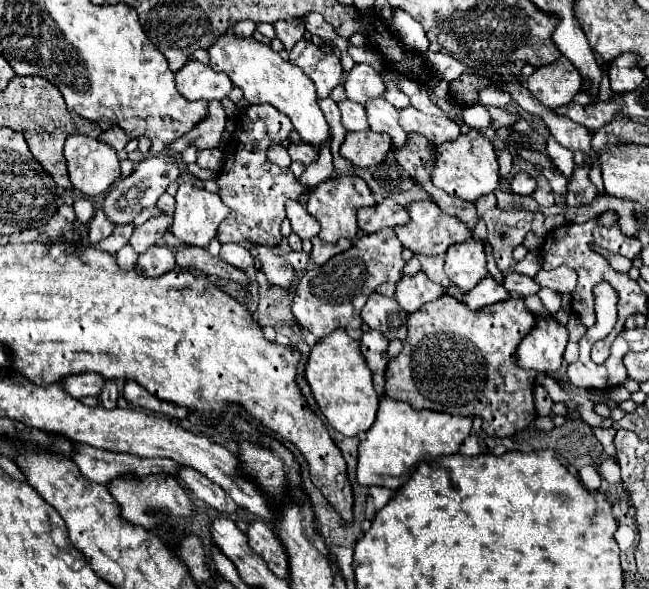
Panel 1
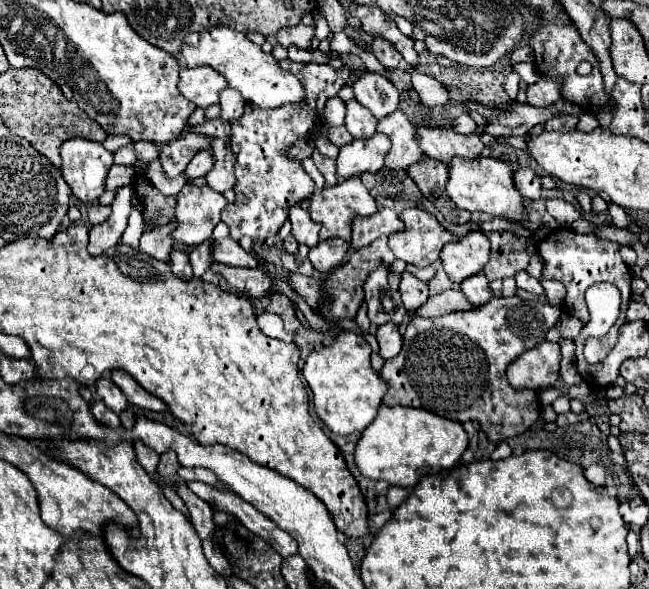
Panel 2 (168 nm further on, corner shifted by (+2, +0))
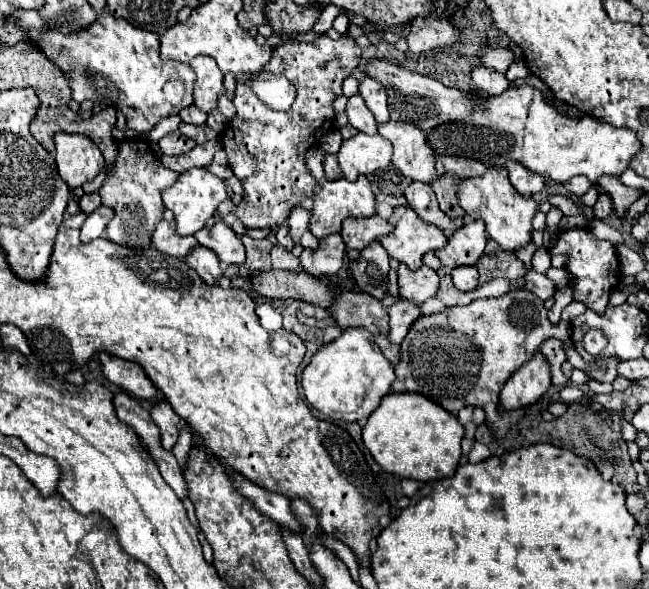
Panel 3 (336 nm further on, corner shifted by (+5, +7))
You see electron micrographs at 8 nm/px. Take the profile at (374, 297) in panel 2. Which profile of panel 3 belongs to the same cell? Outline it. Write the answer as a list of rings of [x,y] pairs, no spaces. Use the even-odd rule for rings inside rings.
[[[378,240],[360,250],[360,258],[350,264],[350,272],[360,292],[366,292],[378,300],[386,296],[388,254]]]

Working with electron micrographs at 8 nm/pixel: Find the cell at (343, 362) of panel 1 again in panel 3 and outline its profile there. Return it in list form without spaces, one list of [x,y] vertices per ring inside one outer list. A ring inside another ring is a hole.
[[[346,328],[340,338],[322,346],[302,372],[302,388],[306,400],[318,412],[330,420],[360,424],[364,424],[378,408],[380,400],[390,392],[394,380],[396,376],[392,364],[374,342],[374,336],[364,328]]]

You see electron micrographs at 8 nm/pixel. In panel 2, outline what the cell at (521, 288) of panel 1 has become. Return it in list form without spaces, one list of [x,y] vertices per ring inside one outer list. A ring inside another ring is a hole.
[[[525,271],[517,273],[517,275],[515,275],[515,281],[517,281],[517,287],[519,287],[519,289],[525,289],[525,291],[529,291],[529,293],[533,293],[533,295],[543,295],[543,287],[541,287],[539,279],[527,275]]]

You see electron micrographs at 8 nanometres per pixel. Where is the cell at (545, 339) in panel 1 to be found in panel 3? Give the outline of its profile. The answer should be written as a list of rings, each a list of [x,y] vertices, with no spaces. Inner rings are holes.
[[[536,354],[506,382],[500,394],[502,410],[520,410],[534,404],[550,388],[550,364]]]

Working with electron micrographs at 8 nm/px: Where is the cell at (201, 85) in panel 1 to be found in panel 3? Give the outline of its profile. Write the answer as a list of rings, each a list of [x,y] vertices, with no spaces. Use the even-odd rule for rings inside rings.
[[[196,56],[190,62],[190,68],[198,76],[194,84],[194,104],[204,112],[212,112],[218,104],[218,98],[224,94],[224,74],[210,56]]]

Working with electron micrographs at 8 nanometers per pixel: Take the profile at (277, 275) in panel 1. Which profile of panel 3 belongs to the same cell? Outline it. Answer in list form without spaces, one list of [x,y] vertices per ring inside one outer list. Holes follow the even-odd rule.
[[[340,290],[340,296],[336,298],[334,306],[330,308],[330,316],[338,322],[340,328],[354,328],[362,326],[368,332],[376,334],[388,334],[388,312],[384,304],[370,294],[364,292],[350,292]]]

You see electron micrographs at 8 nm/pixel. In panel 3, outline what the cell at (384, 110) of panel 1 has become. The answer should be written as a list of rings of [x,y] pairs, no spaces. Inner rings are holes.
[[[388,122],[378,126],[378,134],[390,140],[394,154],[392,164],[410,180],[420,182],[434,182],[436,174],[436,158],[430,146],[426,144],[426,134],[416,126],[406,122]]]

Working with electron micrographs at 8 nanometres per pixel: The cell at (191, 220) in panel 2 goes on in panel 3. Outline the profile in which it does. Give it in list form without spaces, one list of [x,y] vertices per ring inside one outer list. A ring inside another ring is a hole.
[[[194,168],[194,170],[188,170],[186,174],[180,174],[178,180],[162,192],[162,202],[168,210],[172,210],[178,224],[176,232],[182,236],[202,230],[206,222],[214,216],[214,210],[218,208],[218,204],[224,202],[226,198],[228,198],[226,184],[218,176],[210,174],[206,168]]]

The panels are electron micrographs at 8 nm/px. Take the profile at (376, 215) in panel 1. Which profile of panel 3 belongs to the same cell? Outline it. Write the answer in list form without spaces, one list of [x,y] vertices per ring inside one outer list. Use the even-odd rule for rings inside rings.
[[[378,214],[370,218],[346,218],[342,222],[342,240],[346,244],[346,250],[362,250],[368,242],[378,240],[380,236],[386,236],[392,232],[392,224],[380,218]]]

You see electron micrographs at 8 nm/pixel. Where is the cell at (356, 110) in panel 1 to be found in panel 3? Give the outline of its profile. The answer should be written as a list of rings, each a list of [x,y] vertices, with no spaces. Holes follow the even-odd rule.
[[[356,94],[348,100],[348,106],[346,106],[346,114],[348,114],[348,120],[354,128],[358,128],[360,132],[364,134],[376,134],[376,120],[374,116],[370,114],[366,102]]]

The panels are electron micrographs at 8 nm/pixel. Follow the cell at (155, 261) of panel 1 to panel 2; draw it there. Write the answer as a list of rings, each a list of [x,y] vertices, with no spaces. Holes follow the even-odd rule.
[[[173,249],[171,255],[169,255],[169,267],[171,267],[173,275],[177,275],[181,279],[193,279],[193,271],[191,271],[191,265],[189,265],[187,251]]]

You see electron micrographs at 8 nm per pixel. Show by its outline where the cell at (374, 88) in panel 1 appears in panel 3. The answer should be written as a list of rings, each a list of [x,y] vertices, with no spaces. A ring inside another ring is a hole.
[[[366,76],[360,82],[360,96],[364,98],[366,106],[372,110],[372,114],[374,114],[378,124],[390,120],[390,114],[388,114],[388,96],[386,96],[386,90],[382,88],[380,82],[376,82],[374,78]]]

